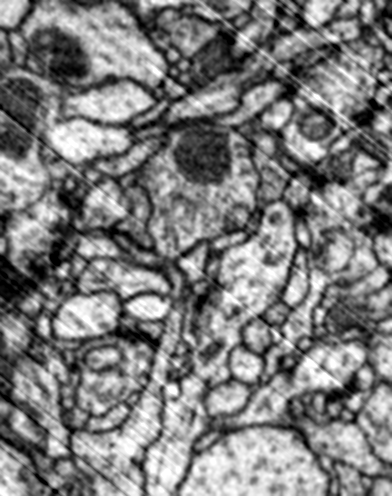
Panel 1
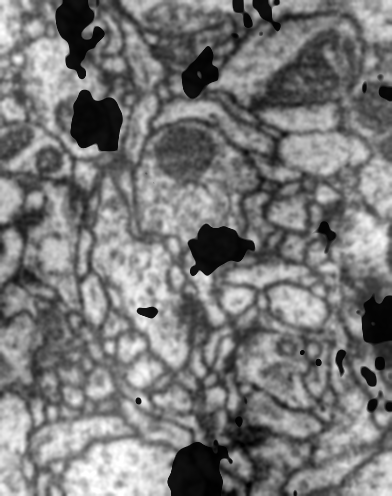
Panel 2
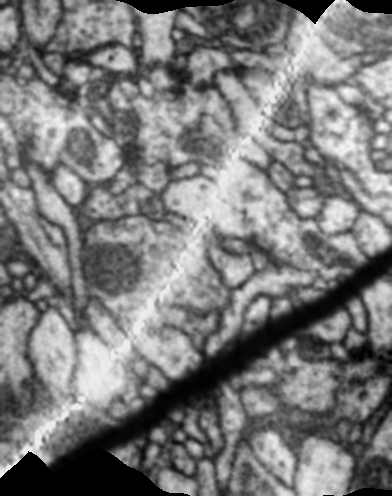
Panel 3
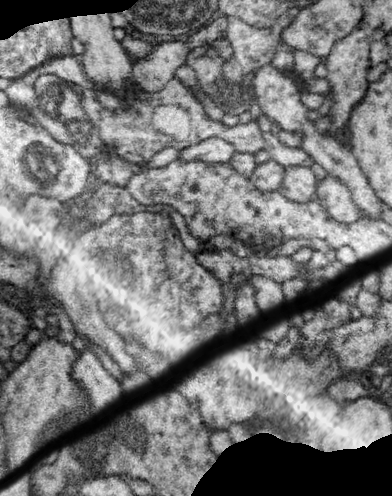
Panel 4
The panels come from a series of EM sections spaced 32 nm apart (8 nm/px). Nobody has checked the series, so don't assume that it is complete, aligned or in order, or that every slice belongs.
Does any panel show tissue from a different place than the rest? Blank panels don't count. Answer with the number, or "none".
none

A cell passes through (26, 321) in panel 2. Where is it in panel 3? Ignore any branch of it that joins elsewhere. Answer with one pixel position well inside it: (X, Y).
(321, 63)

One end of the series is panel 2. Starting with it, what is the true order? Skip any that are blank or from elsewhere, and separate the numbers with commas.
2, 4, 1, 3

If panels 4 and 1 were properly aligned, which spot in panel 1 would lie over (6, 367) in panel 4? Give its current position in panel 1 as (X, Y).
(149, 23)

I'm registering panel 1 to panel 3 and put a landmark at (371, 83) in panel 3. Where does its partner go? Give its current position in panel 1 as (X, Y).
(378, 396)

